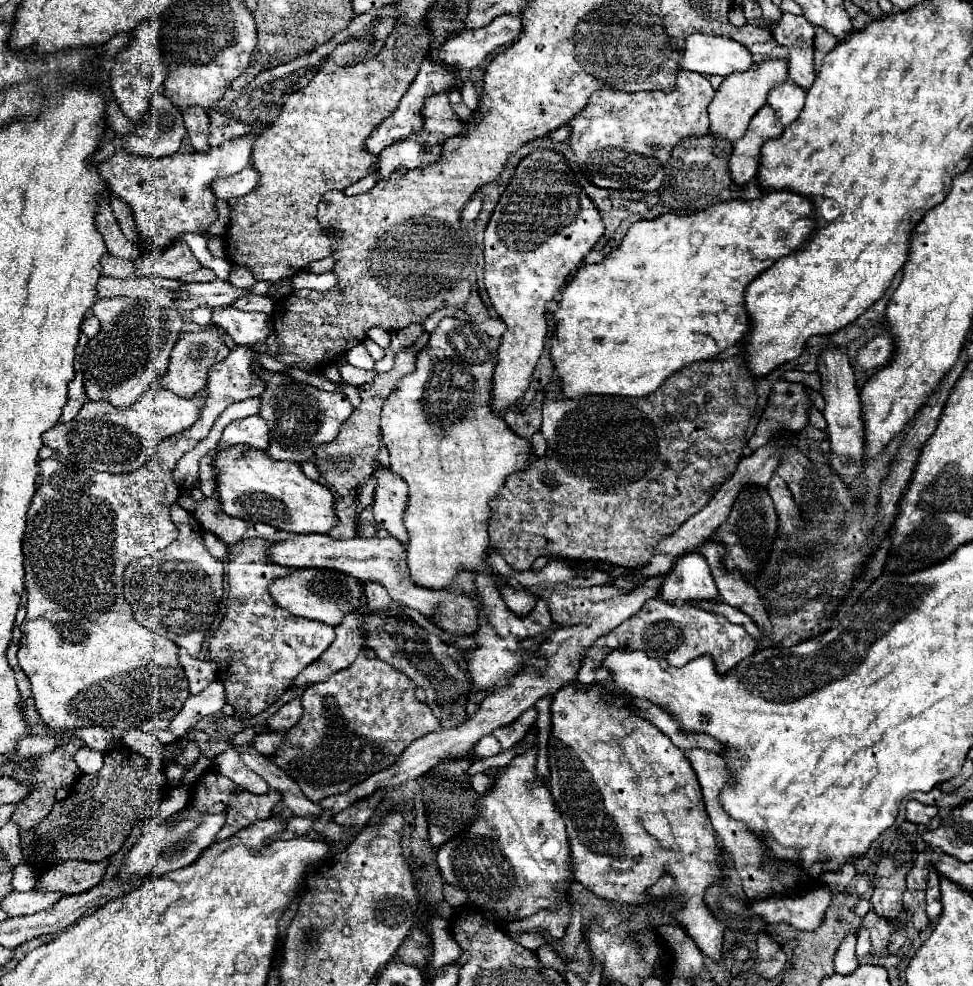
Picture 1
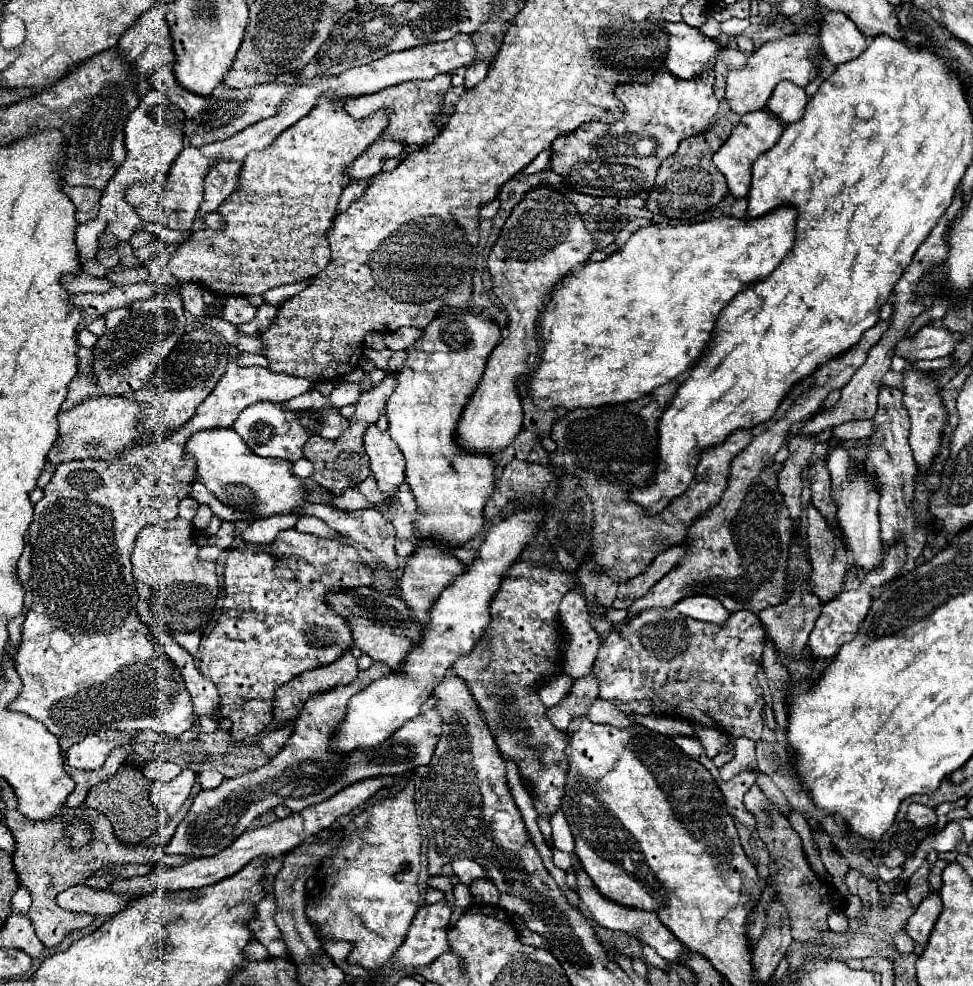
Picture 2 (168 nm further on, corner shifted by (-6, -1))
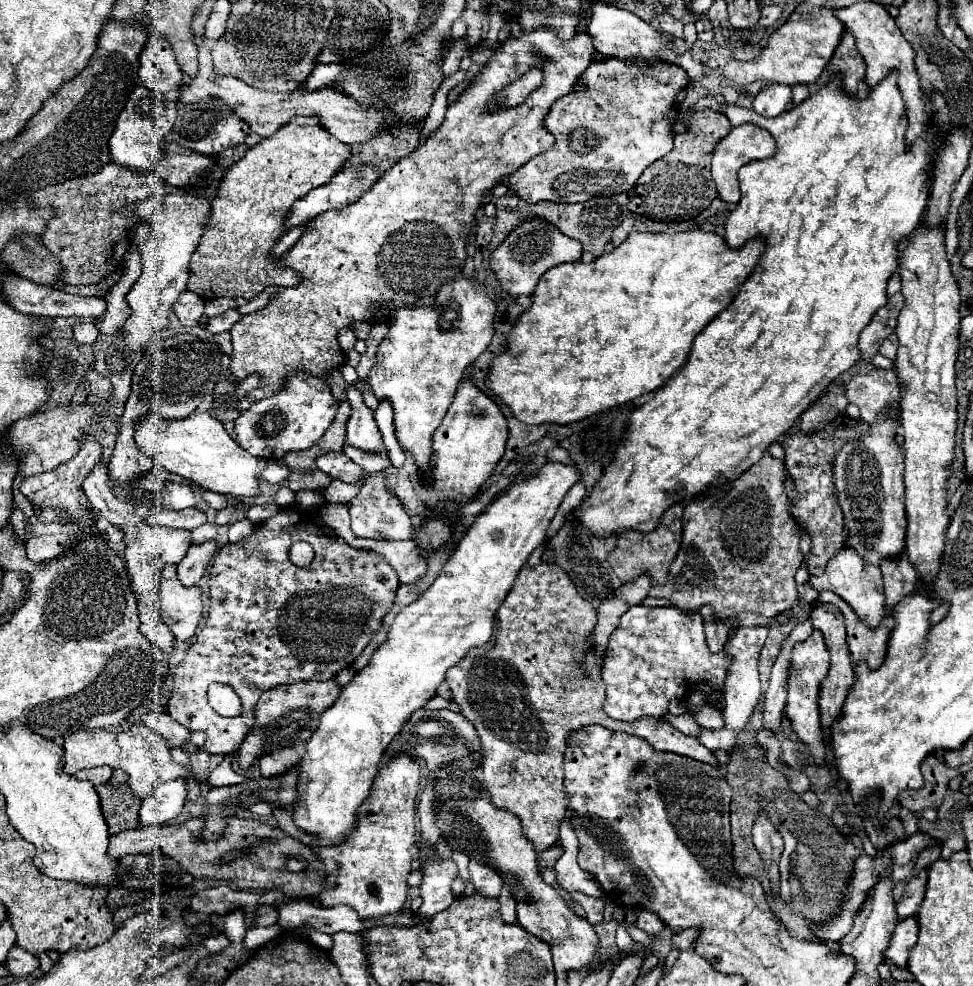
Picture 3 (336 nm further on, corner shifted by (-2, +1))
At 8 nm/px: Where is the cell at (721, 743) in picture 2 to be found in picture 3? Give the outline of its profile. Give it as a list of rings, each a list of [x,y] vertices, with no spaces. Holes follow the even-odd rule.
[[[690,712],[682,714],[682,716],[672,716],[672,714],[666,714],[666,718],[670,720],[670,724],[674,728],[678,728],[682,734],[686,736],[696,736],[700,732],[700,726],[694,722],[694,716]]]

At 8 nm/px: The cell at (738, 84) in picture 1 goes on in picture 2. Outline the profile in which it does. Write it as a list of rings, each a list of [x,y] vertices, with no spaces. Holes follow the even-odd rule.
[[[814,20],[810,28],[800,30],[794,36],[766,42],[748,58],[742,70],[730,70],[726,76],[726,102],[730,106],[730,112],[742,118],[744,114],[764,110],[774,86],[780,80],[794,80],[796,86],[806,86],[816,76],[816,66],[822,58],[822,48],[820,42],[816,40],[816,30],[818,22]]]

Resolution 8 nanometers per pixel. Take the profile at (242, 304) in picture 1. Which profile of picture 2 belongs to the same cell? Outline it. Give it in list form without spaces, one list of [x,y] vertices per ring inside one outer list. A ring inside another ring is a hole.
[[[230,296],[224,306],[222,318],[230,324],[244,324],[256,316],[256,306],[252,306],[244,296]]]

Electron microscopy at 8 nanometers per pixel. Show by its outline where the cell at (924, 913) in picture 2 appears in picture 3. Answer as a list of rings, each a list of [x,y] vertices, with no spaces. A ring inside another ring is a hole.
[[[910,916],[896,926],[892,940],[888,944],[888,950],[884,952],[884,958],[890,960],[896,968],[906,968],[908,954],[916,944],[916,940],[918,940],[918,924],[916,924],[916,918]]]

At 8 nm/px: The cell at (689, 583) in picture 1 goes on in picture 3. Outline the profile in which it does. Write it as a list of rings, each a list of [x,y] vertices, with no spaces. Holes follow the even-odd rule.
[[[704,606],[700,608],[700,614],[704,618],[704,630],[706,630],[706,644],[710,652],[720,652],[728,640],[728,628],[724,624],[718,624],[716,618],[712,616],[712,608]]]

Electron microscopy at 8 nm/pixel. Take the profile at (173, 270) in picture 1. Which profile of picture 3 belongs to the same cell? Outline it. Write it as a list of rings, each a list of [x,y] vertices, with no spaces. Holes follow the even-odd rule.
[[[314,116],[310,118],[292,118],[284,128],[276,130],[270,138],[264,138],[256,146],[248,148],[244,156],[230,166],[230,170],[224,174],[218,196],[212,202],[212,214],[210,222],[204,230],[200,250],[196,250],[196,256],[192,260],[200,260],[200,266],[196,266],[196,274],[192,276],[192,292],[202,296],[202,290],[198,286],[208,286],[208,298],[256,298],[266,286],[296,286],[300,278],[294,270],[278,268],[274,260],[268,256],[270,248],[280,240],[284,234],[284,220],[288,216],[288,210],[292,204],[306,196],[312,188],[328,184],[332,176],[338,172],[338,168],[348,160],[350,146],[342,144],[340,140],[334,140]]]

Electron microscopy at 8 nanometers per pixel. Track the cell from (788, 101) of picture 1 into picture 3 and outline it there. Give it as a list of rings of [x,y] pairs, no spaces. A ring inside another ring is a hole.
[[[772,84],[762,88],[756,96],[754,96],[754,110],[760,116],[780,116],[792,102],[792,88],[786,84]]]

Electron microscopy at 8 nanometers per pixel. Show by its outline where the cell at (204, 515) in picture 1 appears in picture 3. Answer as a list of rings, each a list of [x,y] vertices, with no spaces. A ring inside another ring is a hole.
[[[214,540],[200,545],[191,545],[184,560],[178,564],[178,580],[186,586],[196,586],[206,574],[216,552],[218,552],[218,546]]]

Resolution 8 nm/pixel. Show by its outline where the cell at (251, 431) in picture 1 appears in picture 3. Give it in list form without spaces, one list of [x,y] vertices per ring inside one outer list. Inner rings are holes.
[[[300,370],[286,372],[284,388],[266,398],[264,410],[256,412],[256,408],[262,408],[262,402],[252,404],[250,410],[238,416],[236,442],[252,456],[266,460],[282,460],[286,452],[308,450],[324,436],[338,410],[338,400],[334,400],[324,380]]]

